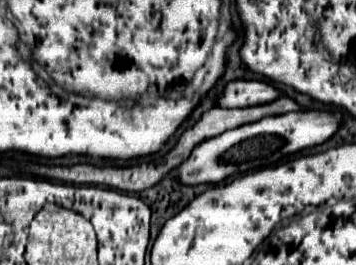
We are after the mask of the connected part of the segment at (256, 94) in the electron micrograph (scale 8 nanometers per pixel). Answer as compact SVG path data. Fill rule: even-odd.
M229 81L217 95L221 107L251 107L277 99L279 91L265 81Z

